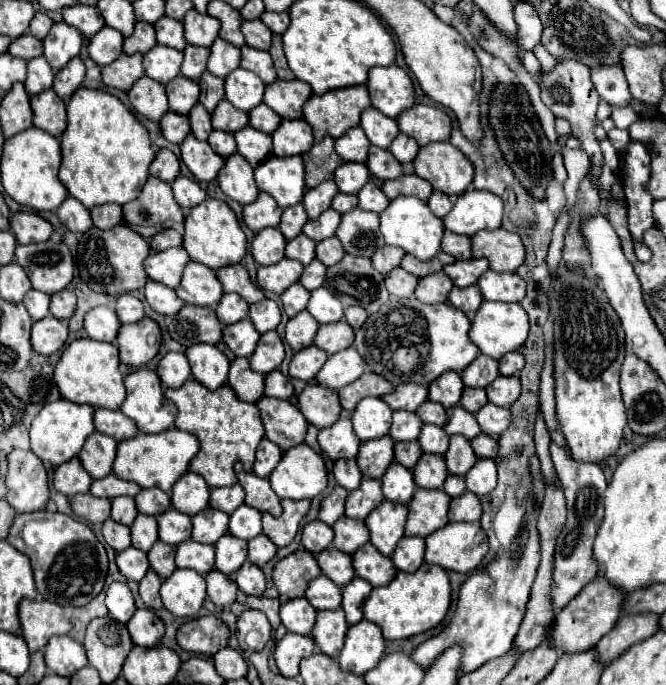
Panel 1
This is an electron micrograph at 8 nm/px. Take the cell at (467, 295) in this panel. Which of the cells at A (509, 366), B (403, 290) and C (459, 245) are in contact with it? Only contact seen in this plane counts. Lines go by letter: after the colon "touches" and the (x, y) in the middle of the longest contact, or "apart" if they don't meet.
A: apart
B: apart
C: apart

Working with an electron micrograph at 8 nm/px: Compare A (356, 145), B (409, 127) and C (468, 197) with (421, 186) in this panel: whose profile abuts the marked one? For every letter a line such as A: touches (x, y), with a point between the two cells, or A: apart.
A: apart
B: apart
C: apart

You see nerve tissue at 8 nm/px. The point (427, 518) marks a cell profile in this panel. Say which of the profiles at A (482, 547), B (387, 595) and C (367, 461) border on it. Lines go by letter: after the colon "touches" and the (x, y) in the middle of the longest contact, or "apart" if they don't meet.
A: touches (436, 529)
B: apart
C: apart

